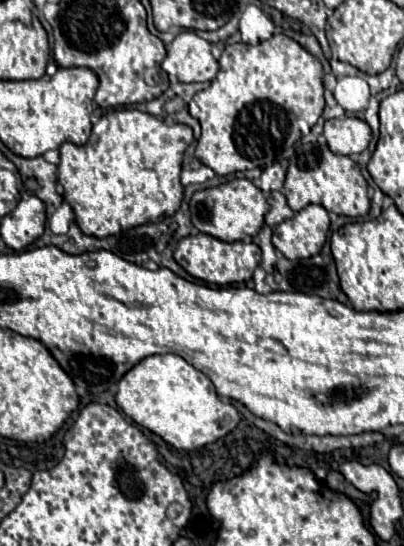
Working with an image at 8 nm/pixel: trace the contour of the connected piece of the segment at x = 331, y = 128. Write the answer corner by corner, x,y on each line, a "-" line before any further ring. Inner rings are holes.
344,116
344,118
326,120
324,136
334,154
356,156
368,148
372,130
370,130
368,122
362,118

